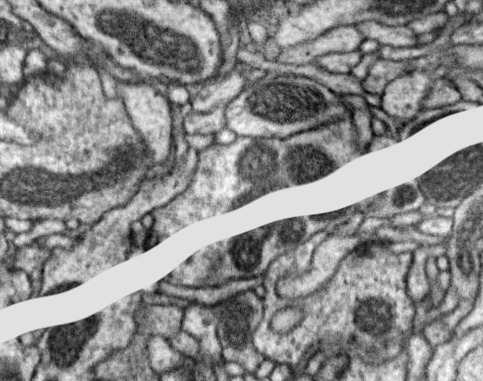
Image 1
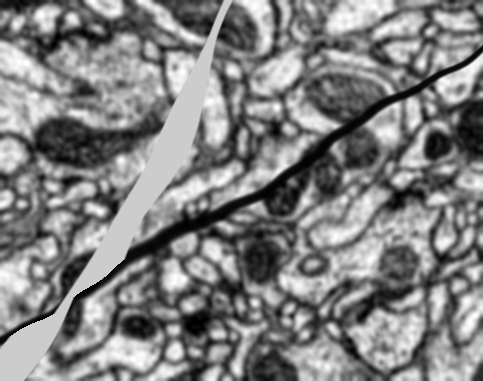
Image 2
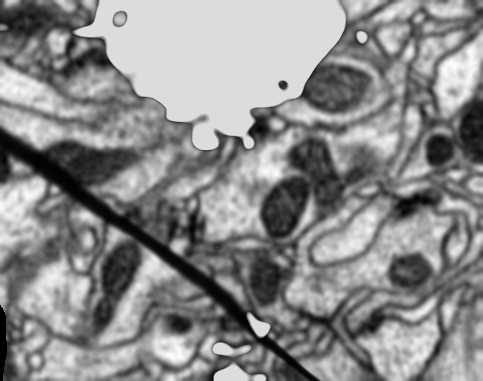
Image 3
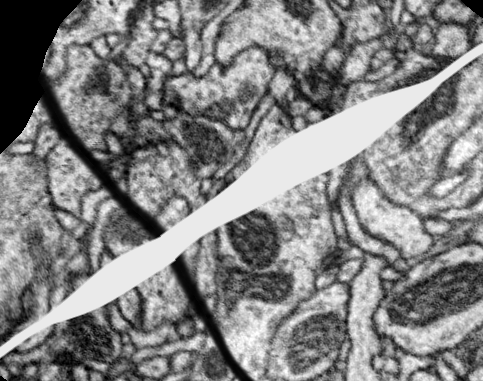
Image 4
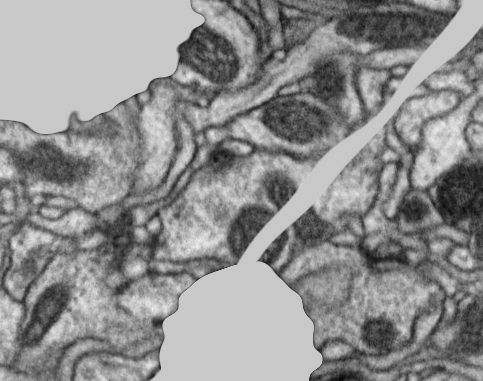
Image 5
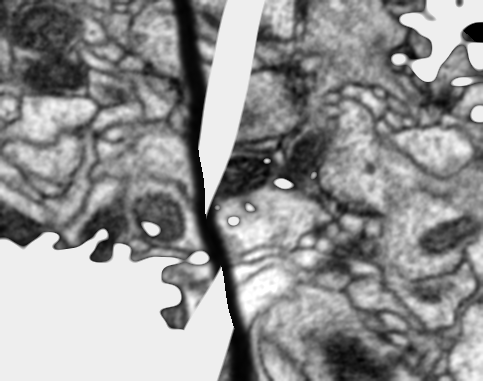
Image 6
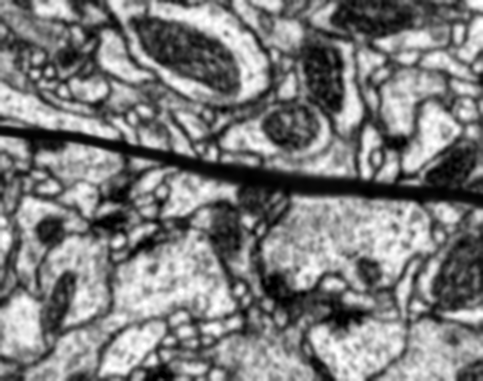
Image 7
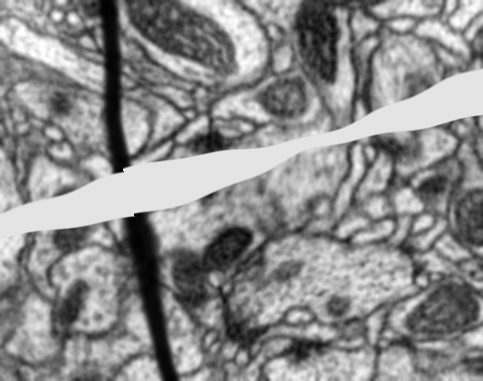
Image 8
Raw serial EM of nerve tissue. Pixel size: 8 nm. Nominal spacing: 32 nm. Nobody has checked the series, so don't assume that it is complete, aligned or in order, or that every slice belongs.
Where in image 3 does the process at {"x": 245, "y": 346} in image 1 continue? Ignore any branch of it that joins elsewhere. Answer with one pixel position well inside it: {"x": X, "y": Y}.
{"x": 265, "y": 273}

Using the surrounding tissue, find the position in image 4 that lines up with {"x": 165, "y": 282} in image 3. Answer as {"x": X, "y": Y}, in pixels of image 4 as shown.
{"x": 253, "y": 15}

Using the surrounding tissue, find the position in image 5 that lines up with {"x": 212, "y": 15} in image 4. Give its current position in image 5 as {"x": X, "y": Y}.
{"x": 116, "y": 357}

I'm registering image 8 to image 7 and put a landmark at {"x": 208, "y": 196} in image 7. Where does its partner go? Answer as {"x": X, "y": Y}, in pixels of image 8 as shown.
{"x": 170, "y": 249}

